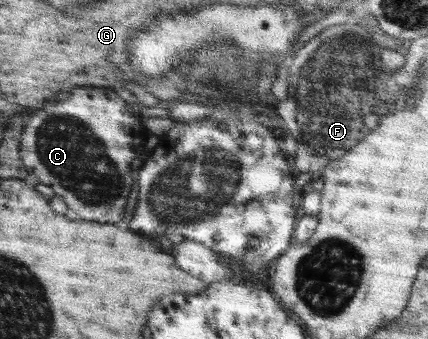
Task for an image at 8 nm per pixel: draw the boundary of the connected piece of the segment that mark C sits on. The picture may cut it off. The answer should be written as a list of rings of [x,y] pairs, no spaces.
[[[78,87],[69,98],[61,102],[52,101],[34,113],[22,130],[19,154],[28,174],[39,178],[41,184],[51,186],[55,194],[63,199],[67,208],[79,214],[79,218],[117,225],[121,220],[125,222],[125,212],[119,210],[125,206],[125,200],[129,198],[129,192],[135,182],[131,176],[131,162],[145,146],[150,134],[150,131],[145,130],[145,126],[135,118],[135,112],[130,106],[113,92],[112,87]]]

